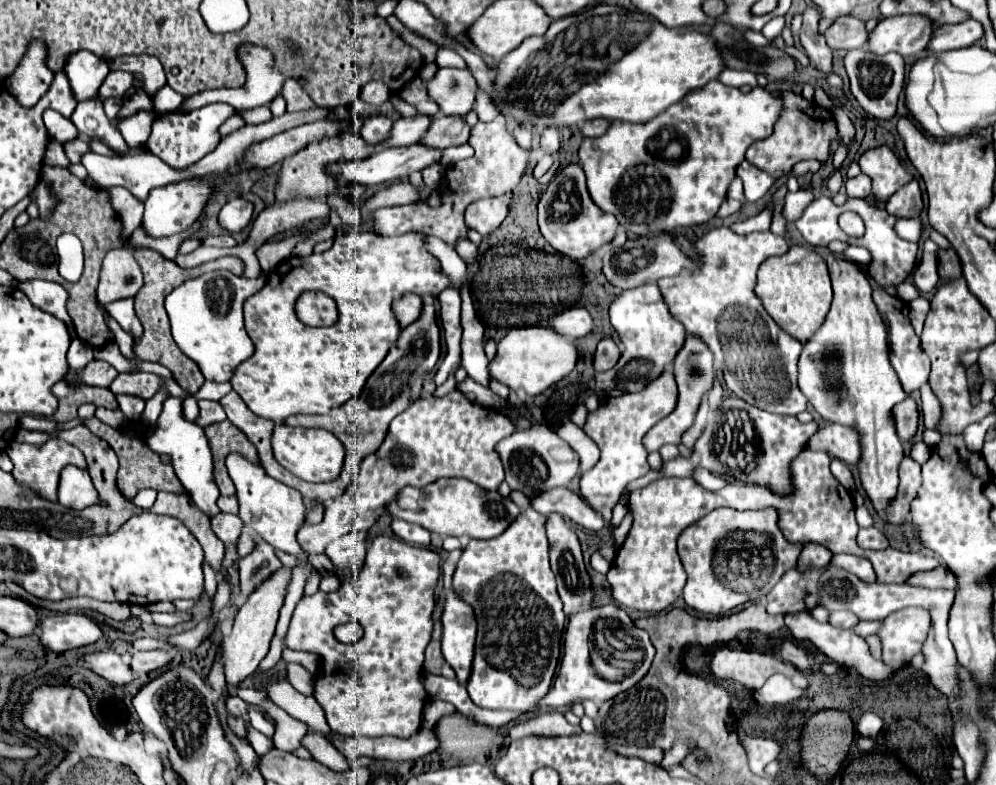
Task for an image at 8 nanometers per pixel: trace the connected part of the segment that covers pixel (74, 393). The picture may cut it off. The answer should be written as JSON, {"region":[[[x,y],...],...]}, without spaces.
{"region":[[[57,382],[52,388],[58,396],[58,410],[54,412],[52,420],[54,422],[70,422],[76,418],[78,406],[86,404],[86,386],[80,390],[74,390],[66,386],[64,382]]]}

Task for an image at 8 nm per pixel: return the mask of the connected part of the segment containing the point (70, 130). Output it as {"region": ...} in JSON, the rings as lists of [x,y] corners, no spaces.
{"region":[[[46,110],[46,130],[48,136],[58,140],[60,144],[64,144],[64,140],[68,142],[78,136],[78,130],[72,126],[72,122],[54,110]]]}

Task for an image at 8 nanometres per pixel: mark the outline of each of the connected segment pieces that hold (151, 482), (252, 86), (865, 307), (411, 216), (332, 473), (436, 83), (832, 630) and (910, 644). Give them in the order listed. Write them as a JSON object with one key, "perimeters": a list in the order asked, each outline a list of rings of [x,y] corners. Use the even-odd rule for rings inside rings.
{"perimeters":[[[[90,418],[90,420],[86,420],[84,424],[86,424],[92,432],[96,432],[102,440],[106,440],[106,442],[110,444],[110,448],[116,452],[116,456],[118,456],[118,460],[120,460],[118,488],[120,488],[120,492],[122,492],[124,498],[132,500],[132,498],[134,498],[140,490],[144,490],[144,488],[154,488],[154,490],[158,490],[158,492],[160,492],[160,490],[166,490],[166,492],[176,492],[176,494],[184,492],[184,488],[182,488],[180,480],[176,478],[174,470],[172,470],[170,466],[164,466],[164,464],[160,462],[160,456],[154,454],[152,450],[148,450],[148,446],[146,446],[146,428],[144,428],[142,424],[140,424],[140,432],[138,432],[138,426],[134,426],[134,432],[124,430],[124,434],[122,434],[122,430],[110,428],[110,426],[98,422],[96,418]]],[[[240,44],[238,46],[238,56],[244,64],[244,70],[246,70],[246,84],[242,88],[237,89],[215,89],[204,90],[204,92],[198,92],[194,96],[188,96],[180,110],[196,110],[196,108],[204,108],[204,104],[214,104],[214,102],[224,102],[224,104],[230,104],[234,106],[236,110],[248,110],[248,108],[256,108],[256,106],[262,106],[262,104],[268,104],[272,102],[280,92],[282,92],[282,86],[284,86],[284,80],[286,76],[276,68],[276,62],[274,62],[274,56],[272,52],[268,52],[268,48],[260,48],[256,44]]],[[[828,258],[828,268],[830,268],[830,278],[832,278],[832,288],[834,288],[834,300],[832,300],[832,308],[824,320],[824,324],[812,334],[812,338],[808,338],[808,342],[802,348],[800,360],[798,360],[798,386],[800,392],[808,398],[808,402],[814,406],[814,410],[826,420],[826,422],[834,422],[834,424],[842,424],[842,426],[850,426],[858,432],[858,442],[860,442],[860,460],[856,464],[858,468],[858,476],[862,482],[862,488],[872,504],[872,508],[876,510],[878,518],[888,522],[886,516],[886,508],[892,504],[892,500],[896,498],[898,492],[898,468],[900,468],[900,460],[904,458],[904,446],[900,442],[900,438],[896,436],[896,424],[892,420],[892,408],[906,398],[900,380],[894,372],[894,368],[890,366],[888,360],[888,332],[884,328],[884,322],[872,302],[872,288],[870,282],[866,278],[864,272],[860,272],[862,268],[854,262],[846,262],[842,258]],[[816,356],[840,356],[840,370],[842,370],[842,378],[837,391],[828,389],[826,384],[826,368],[824,364],[820,364],[820,360],[816,360]]],[[[500,120],[482,124],[478,122],[470,130],[468,144],[474,148],[474,156],[468,160],[460,160],[454,166],[446,170],[444,184],[440,188],[440,206],[428,206],[426,202],[414,202],[406,206],[394,206],[394,208],[380,208],[372,214],[370,230],[378,236],[398,236],[406,234],[410,230],[424,232],[428,236],[436,236],[442,242],[456,248],[456,242],[460,238],[468,236],[468,226],[464,222],[464,210],[468,204],[480,200],[480,198],[492,198],[498,196],[498,190],[514,190],[516,184],[522,178],[522,172],[526,170],[528,152],[522,150],[514,138],[508,134],[504,124]]],[[[278,424],[276,432],[272,434],[272,448],[274,448],[274,456],[276,460],[288,468],[294,476],[306,480],[306,482],[330,482],[336,480],[342,464],[344,464],[344,446],[340,444],[340,440],[326,432],[326,430],[318,430],[318,428],[290,428],[286,424]]],[[[440,68],[436,72],[436,76],[432,80],[426,82],[428,94],[432,96],[432,100],[440,106],[440,110],[446,116],[466,116],[472,106],[474,106],[474,94],[476,94],[476,80],[468,70],[460,70],[460,68]]],[[[800,612],[800,614],[788,614],[786,620],[796,620],[794,624],[794,636],[800,638],[800,640],[810,640],[822,654],[826,654],[830,660],[838,662],[838,664],[846,664],[846,666],[852,666],[856,668],[858,672],[862,672],[864,678],[868,680],[886,680],[892,670],[882,662],[882,660],[876,660],[870,656],[868,652],[868,644],[864,642],[864,638],[860,638],[858,634],[854,634],[852,630],[846,630],[846,628],[836,628],[836,626],[830,626],[830,624],[820,624],[816,622],[808,612]]],[[[904,608],[882,620],[876,636],[882,642],[882,660],[894,668],[908,664],[920,652],[930,630],[930,614],[924,608]]]]}

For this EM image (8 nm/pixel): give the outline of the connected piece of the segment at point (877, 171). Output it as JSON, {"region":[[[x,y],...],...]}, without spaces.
{"region":[[[888,146],[872,148],[858,160],[862,172],[872,180],[872,198],[876,204],[884,204],[892,192],[900,190],[912,180],[906,168],[898,162]]]}

